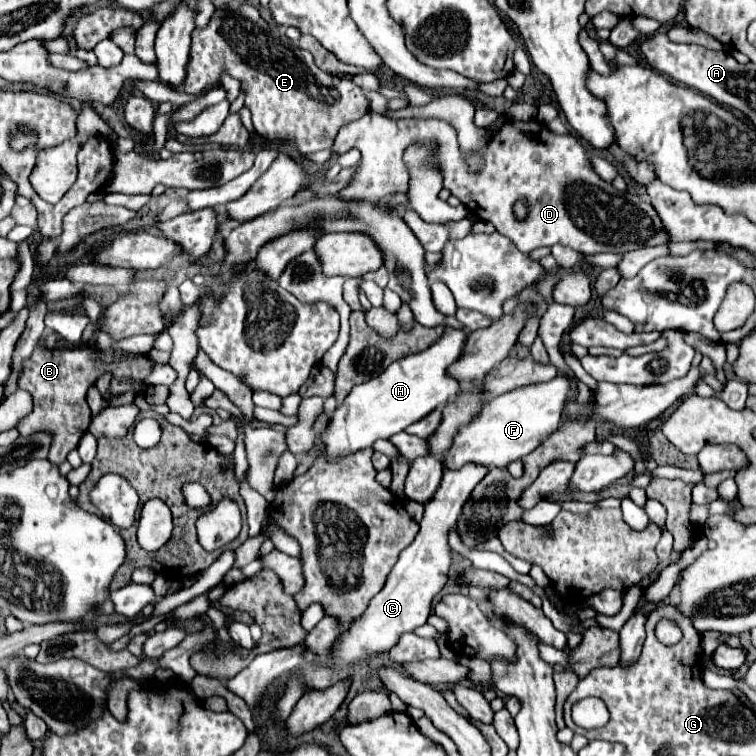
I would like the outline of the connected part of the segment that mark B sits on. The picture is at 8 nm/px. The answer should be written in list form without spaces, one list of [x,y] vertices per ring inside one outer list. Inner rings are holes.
[[[37,346],[33,354],[23,362],[17,386],[21,390],[31,392],[33,396],[33,412],[25,416],[17,428],[23,436],[35,434],[37,430],[49,430],[53,434],[53,446],[48,454],[48,460],[53,464],[61,464],[61,460],[67,458],[67,454],[77,448],[81,436],[87,432],[91,424],[91,410],[87,406],[87,390],[103,376],[111,374],[113,378],[133,378],[133,380],[143,380],[151,374],[153,370],[153,360],[149,356],[139,356],[139,354],[125,354],[121,350],[83,350],[83,346],[77,348],[55,348],[47,350]],[[95,352],[101,354],[113,354],[119,352],[125,358],[117,362],[101,362],[99,358],[93,358]]]

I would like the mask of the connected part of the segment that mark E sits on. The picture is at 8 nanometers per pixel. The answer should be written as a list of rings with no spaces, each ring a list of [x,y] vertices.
[[[231,2],[223,8],[215,8],[209,24],[205,28],[195,28],[191,34],[191,54],[187,64],[187,78],[183,82],[185,94],[199,94],[211,88],[221,86],[221,76],[229,74],[241,82],[241,92],[245,92],[245,106],[251,110],[251,120],[259,136],[269,142],[293,142],[301,154],[319,152],[333,146],[337,130],[347,122],[359,120],[369,112],[369,102],[363,96],[363,90],[347,76],[333,76],[315,66],[313,56],[297,48],[281,26],[269,24],[261,18],[259,10],[251,4]]]

